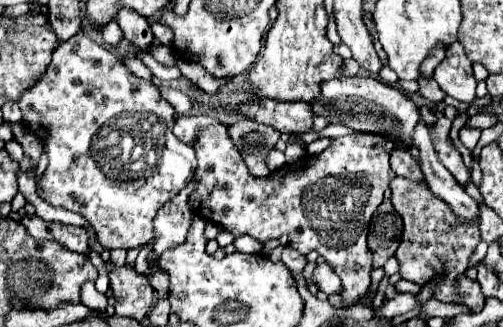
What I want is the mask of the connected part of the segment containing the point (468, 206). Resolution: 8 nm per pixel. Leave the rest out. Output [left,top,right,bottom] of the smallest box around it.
[413,120,479,220]

